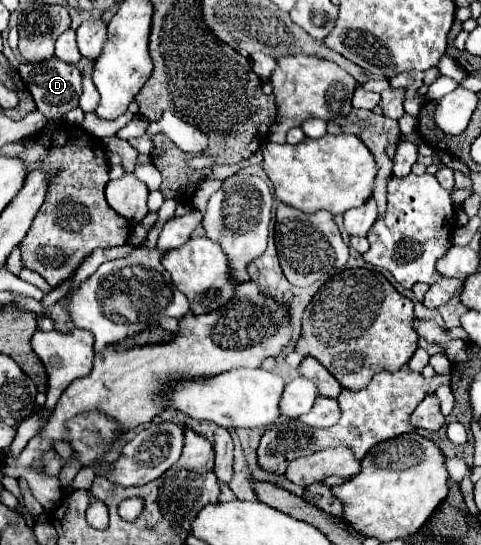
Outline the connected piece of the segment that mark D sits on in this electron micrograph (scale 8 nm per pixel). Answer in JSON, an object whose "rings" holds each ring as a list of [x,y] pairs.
{"rings":[[[51,57],[41,63],[21,63],[17,69],[19,69],[19,75],[25,81],[27,89],[31,91],[31,95],[37,103],[37,109],[47,119],[63,117],[67,111],[79,107],[79,95],[83,91],[83,85],[81,85],[83,77],[81,77],[81,71],[77,65],[69,65],[69,63],[59,61],[57,57]]]}

